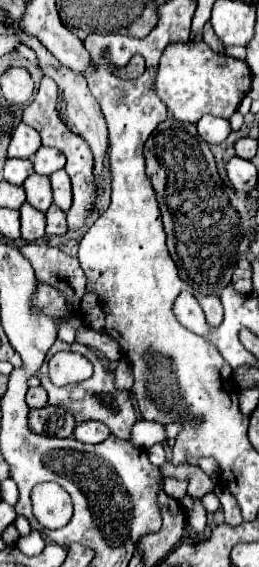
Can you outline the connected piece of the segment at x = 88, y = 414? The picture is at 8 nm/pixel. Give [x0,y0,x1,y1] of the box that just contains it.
[38,339,138,440]

